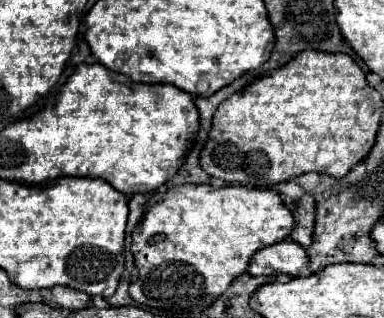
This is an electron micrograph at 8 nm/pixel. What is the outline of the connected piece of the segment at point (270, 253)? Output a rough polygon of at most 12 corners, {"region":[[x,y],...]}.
{"region":[[287,238],[255,252],[247,272],[299,276],[307,252]]}

